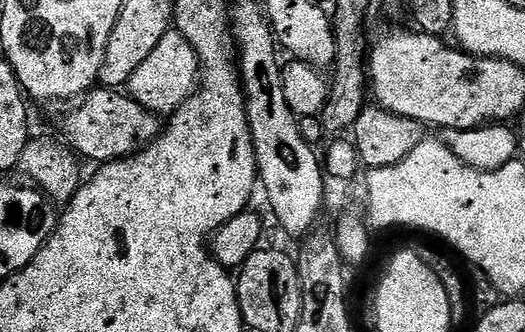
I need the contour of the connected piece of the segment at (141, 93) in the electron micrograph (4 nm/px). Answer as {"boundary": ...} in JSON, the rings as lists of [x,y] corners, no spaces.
{"boundary":[[[169,29],[158,41],[158,45],[150,52],[150,57],[134,69],[134,77],[127,83],[127,94],[138,105],[148,111],[155,111],[157,116],[164,117],[176,110],[192,96],[198,86],[200,62],[186,37],[175,29]]]}

